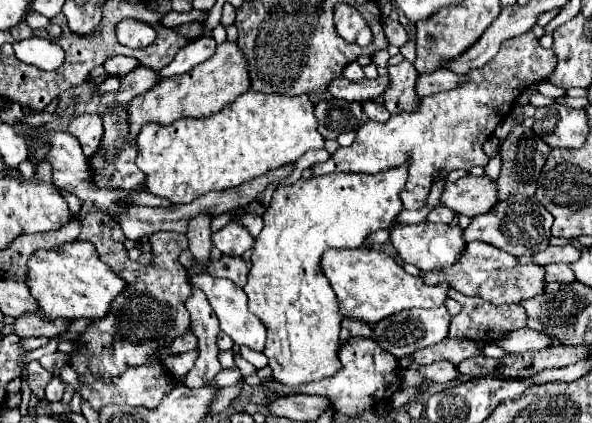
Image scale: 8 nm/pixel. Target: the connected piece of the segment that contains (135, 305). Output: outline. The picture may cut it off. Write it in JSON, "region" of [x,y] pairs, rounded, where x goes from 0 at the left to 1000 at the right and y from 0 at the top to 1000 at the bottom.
{"region":[[[154,478],[137,487],[133,515],[140,525],[133,563],[160,577],[171,615],[215,662],[215,681],[191,709],[184,742],[160,757],[137,794],[137,809],[144,809],[144,827],[137,832],[157,842],[150,856],[154,879],[171,884],[184,903],[188,889],[211,879],[215,861],[228,865],[245,856],[248,837],[262,837],[265,818],[282,818],[319,780],[323,757],[313,709],[323,700],[323,676],[316,667],[316,638],[302,619],[302,600],[316,586],[316,558],[299,548],[258,548],[258,619],[255,629],[235,629],[231,615],[218,615],[208,544],[201,544],[201,525],[194,515],[174,496],[160,496]]]}

